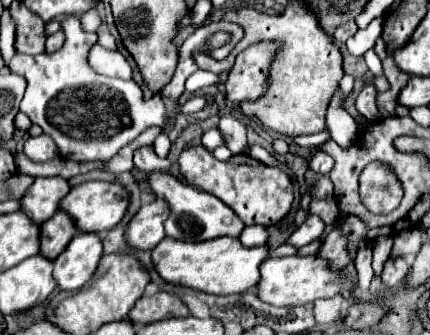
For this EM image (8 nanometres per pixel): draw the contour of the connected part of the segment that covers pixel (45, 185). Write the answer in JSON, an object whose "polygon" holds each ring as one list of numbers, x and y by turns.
{"polygon":[[37,177,21,199,21,207,33,221,43,223,59,211,59,201,69,189,71,185,63,177]]}

